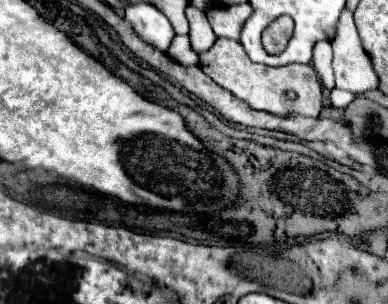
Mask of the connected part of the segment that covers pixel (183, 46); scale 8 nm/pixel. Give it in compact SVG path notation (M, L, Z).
M185 34L185 36L175 36L175 38L171 40L171 46L169 46L167 54L169 54L173 60L185 64L185 66L195 66L195 64L199 64L199 54L191 48L189 34Z

